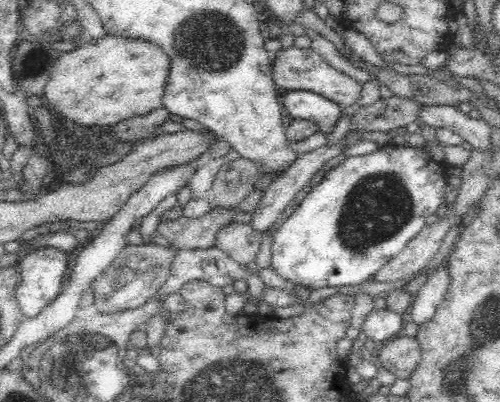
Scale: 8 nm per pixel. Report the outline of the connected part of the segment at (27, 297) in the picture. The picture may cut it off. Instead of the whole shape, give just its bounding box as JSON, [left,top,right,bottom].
[16,246,69,318]

